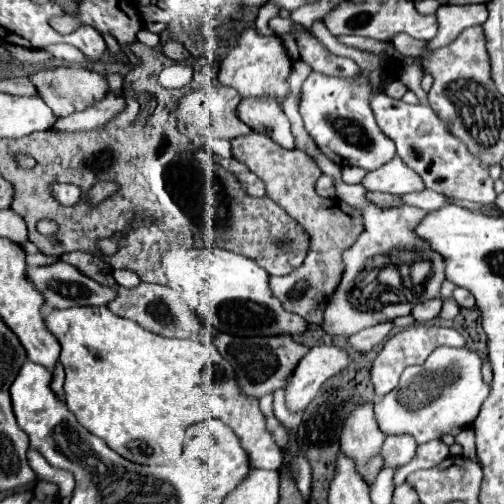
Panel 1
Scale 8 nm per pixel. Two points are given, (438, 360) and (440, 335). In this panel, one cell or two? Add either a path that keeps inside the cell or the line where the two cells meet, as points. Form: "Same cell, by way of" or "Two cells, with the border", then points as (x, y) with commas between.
Two cells, with the border (376, 400), (383, 399), (384, 396), (387, 396), (396, 388), (402, 372), (408, 366), (423, 364), (436, 348), (467, 347)

